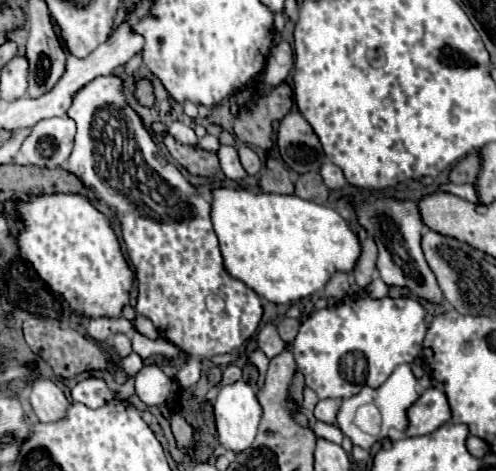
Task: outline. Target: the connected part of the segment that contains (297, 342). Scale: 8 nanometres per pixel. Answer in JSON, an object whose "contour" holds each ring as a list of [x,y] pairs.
{"contour":[[[365,294],[353,298],[347,296],[339,306],[315,310],[301,322],[299,334],[293,340],[293,356],[297,360],[299,372],[305,376],[305,384],[317,392],[319,398],[349,398],[357,394],[363,384],[371,388],[379,388],[383,380],[395,370],[399,364],[411,364],[419,358],[423,348],[423,338],[427,332],[425,308],[417,298],[401,296],[401,298],[369,298]]]}

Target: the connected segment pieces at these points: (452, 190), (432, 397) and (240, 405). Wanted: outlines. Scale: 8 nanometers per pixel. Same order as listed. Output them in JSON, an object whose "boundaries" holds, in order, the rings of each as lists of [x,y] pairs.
{"boundaries":[[[[447,182],[447,184],[441,184],[439,190],[449,192],[449,194],[455,194],[455,196],[459,196],[459,198],[465,198],[465,200],[469,200],[469,202],[479,202],[479,200],[477,200],[477,192],[475,192],[475,188],[473,188],[471,184],[461,184],[461,186],[457,186],[457,184]]],[[[429,388],[421,398],[409,408],[409,428],[407,436],[431,434],[435,428],[451,420],[451,410],[447,396],[439,388]]],[[[243,380],[223,386],[213,408],[221,446],[235,454],[249,448],[255,440],[261,418],[261,408],[255,400],[255,388]]]]}

